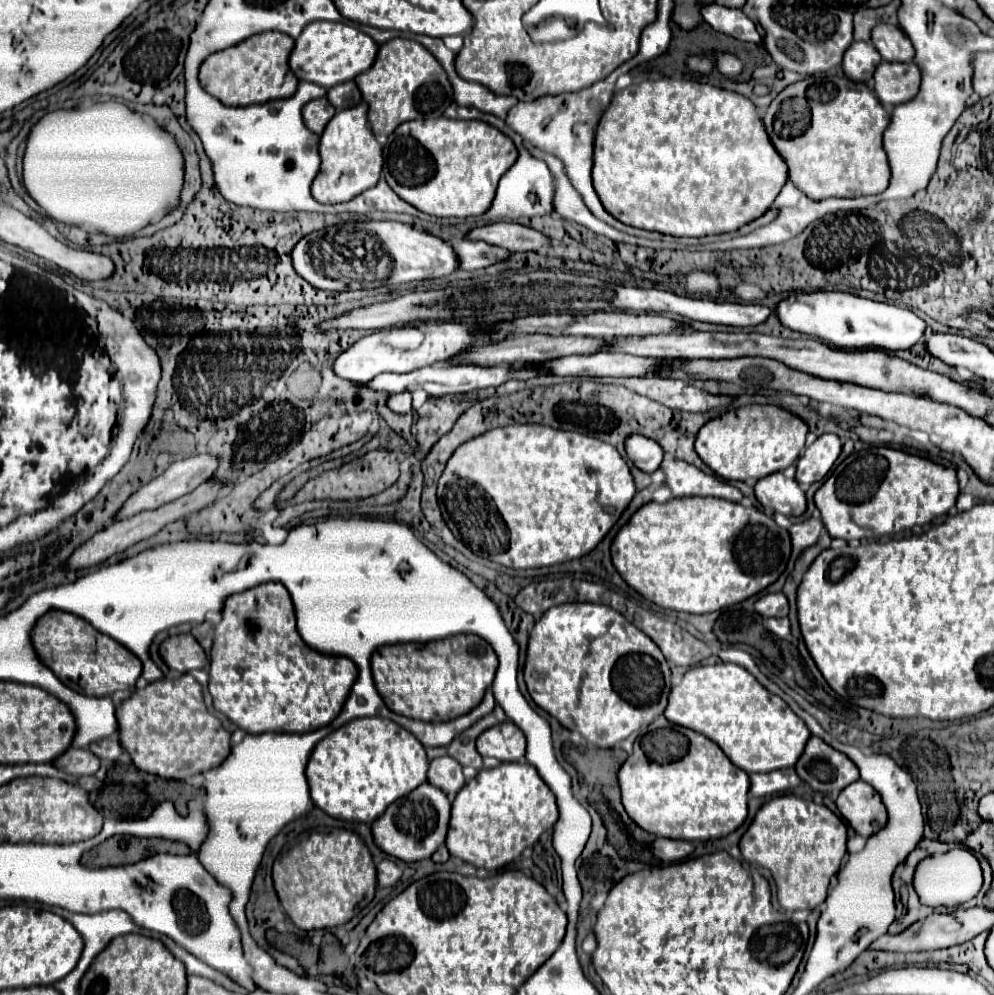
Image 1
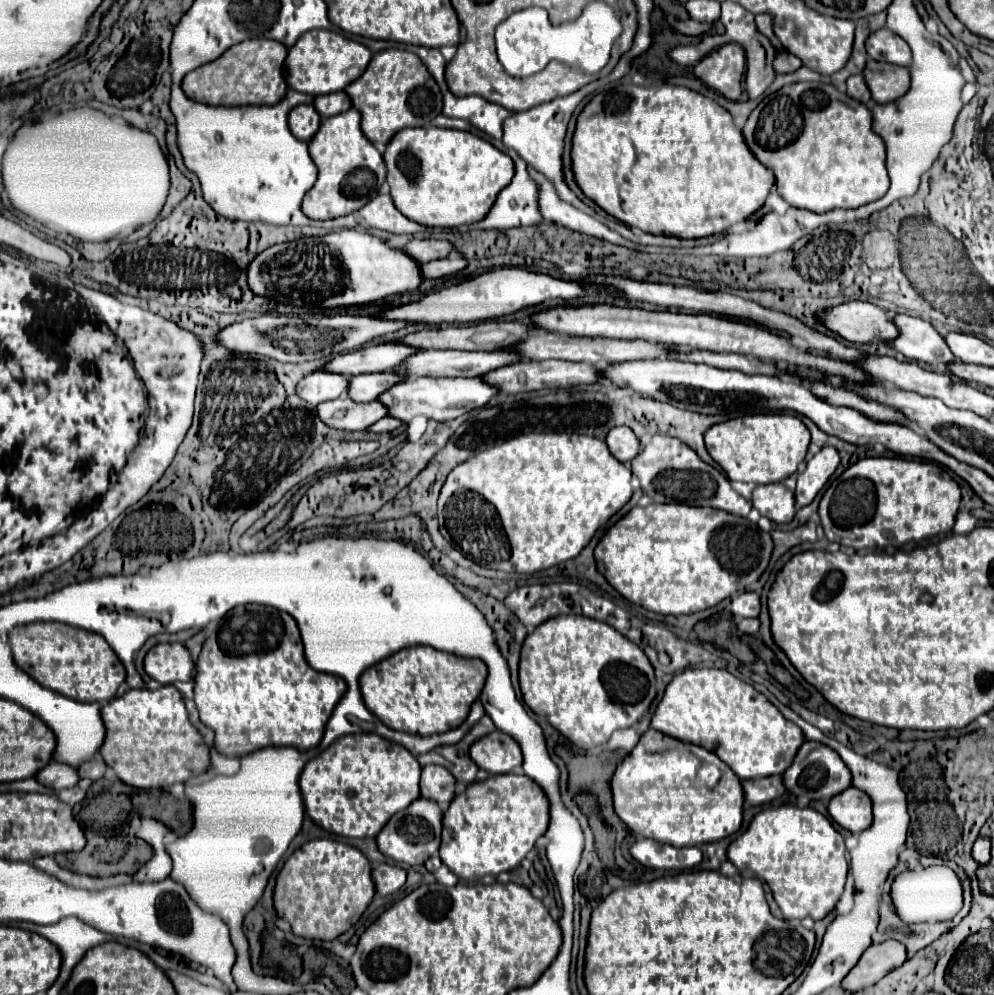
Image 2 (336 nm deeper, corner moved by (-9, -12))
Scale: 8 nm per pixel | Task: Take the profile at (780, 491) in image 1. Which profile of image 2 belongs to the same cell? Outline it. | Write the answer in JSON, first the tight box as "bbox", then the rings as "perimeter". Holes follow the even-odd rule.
{"bbox":[752,484,796,524],"perimeter":[[[768,484],[768,486],[756,486],[752,492],[752,504],[754,508],[770,518],[772,522],[784,524],[790,522],[796,514],[794,494],[784,484]]]}

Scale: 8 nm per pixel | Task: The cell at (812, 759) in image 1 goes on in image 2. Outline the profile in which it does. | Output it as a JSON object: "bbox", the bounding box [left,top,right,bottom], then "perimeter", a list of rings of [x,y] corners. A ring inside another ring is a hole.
{"bbox":[782,742,852,802],"perimeter":[[[804,742],[800,746],[800,750],[796,752],[796,758],[788,766],[788,772],[782,774],[782,780],[784,780],[786,790],[792,792],[794,796],[806,796],[810,800],[822,798],[826,802],[852,784],[850,770],[840,760],[840,756],[836,756],[836,752],[832,752],[832,748],[828,748],[824,744],[816,744],[816,742]]]}

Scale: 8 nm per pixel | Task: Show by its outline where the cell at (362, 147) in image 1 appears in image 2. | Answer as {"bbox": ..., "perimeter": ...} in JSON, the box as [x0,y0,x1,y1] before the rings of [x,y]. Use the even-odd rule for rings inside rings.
{"bbox":[302,108,386,220],"perimeter":[[[356,108],[324,118],[320,122],[320,132],[316,132],[316,136],[308,142],[308,150],[318,168],[318,180],[306,192],[302,212],[312,220],[330,220],[360,210],[378,194],[382,182],[386,180],[382,154],[362,134],[360,112]]]}

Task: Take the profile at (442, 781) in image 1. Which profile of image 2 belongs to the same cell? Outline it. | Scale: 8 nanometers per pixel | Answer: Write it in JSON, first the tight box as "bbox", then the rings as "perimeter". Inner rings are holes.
{"bbox":[420,764,456,810],"perimeter":[[[428,764],[422,768],[420,778],[420,796],[434,800],[442,810],[446,810],[456,794],[456,780],[444,766]]]}

